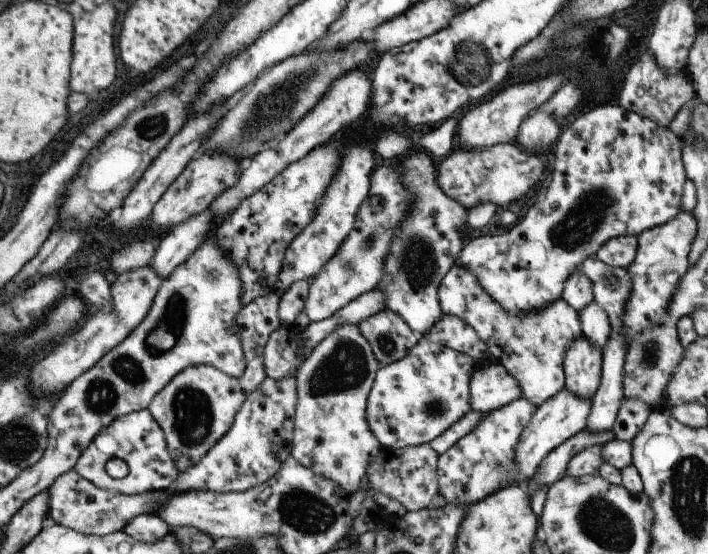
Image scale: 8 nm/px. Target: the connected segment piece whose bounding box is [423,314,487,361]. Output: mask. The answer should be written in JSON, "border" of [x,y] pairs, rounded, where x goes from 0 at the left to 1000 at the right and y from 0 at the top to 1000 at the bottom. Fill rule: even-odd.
{"border":[[[624,567],[623,574],[614,581],[614,588],[609,588],[609,596],[597,603],[597,608],[606,617],[660,639],[674,652],[679,643],[688,641],[685,621],[674,608],[668,592],[641,569]]]}

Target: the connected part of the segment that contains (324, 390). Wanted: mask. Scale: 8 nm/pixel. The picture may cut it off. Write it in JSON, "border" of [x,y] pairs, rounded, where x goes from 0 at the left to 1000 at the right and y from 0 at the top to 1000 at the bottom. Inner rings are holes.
{"border":[[[484,585],[476,588],[476,596],[470,596],[444,626],[435,644],[428,648],[417,679],[419,720],[410,823],[419,838],[436,845],[442,856],[451,856],[455,863],[473,870],[479,881],[494,892],[511,879],[516,848],[538,812],[535,794],[527,787],[516,758],[517,718],[535,664],[518,614],[507,603],[504,587]]]}

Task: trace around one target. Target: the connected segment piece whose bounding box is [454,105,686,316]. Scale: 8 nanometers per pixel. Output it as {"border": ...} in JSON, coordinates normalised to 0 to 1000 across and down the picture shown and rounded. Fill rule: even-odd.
{"border":[[[826,191],[798,224],[784,260],[781,303],[773,343],[742,383],[736,399],[713,422],[671,430],[651,448],[643,475],[668,495],[708,560],[739,570],[756,567],[791,538],[795,509],[823,466],[840,460],[843,448],[877,424],[900,428],[905,419],[944,401],[960,383],[962,347],[969,318],[962,292],[962,251],[941,229],[877,191]]]}

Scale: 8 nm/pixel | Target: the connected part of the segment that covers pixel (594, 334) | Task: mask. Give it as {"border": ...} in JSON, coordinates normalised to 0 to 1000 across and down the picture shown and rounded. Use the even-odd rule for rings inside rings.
{"border":[[[838,543],[815,567],[822,608],[849,634],[850,628],[855,628],[855,617],[863,599],[857,567]]]}

